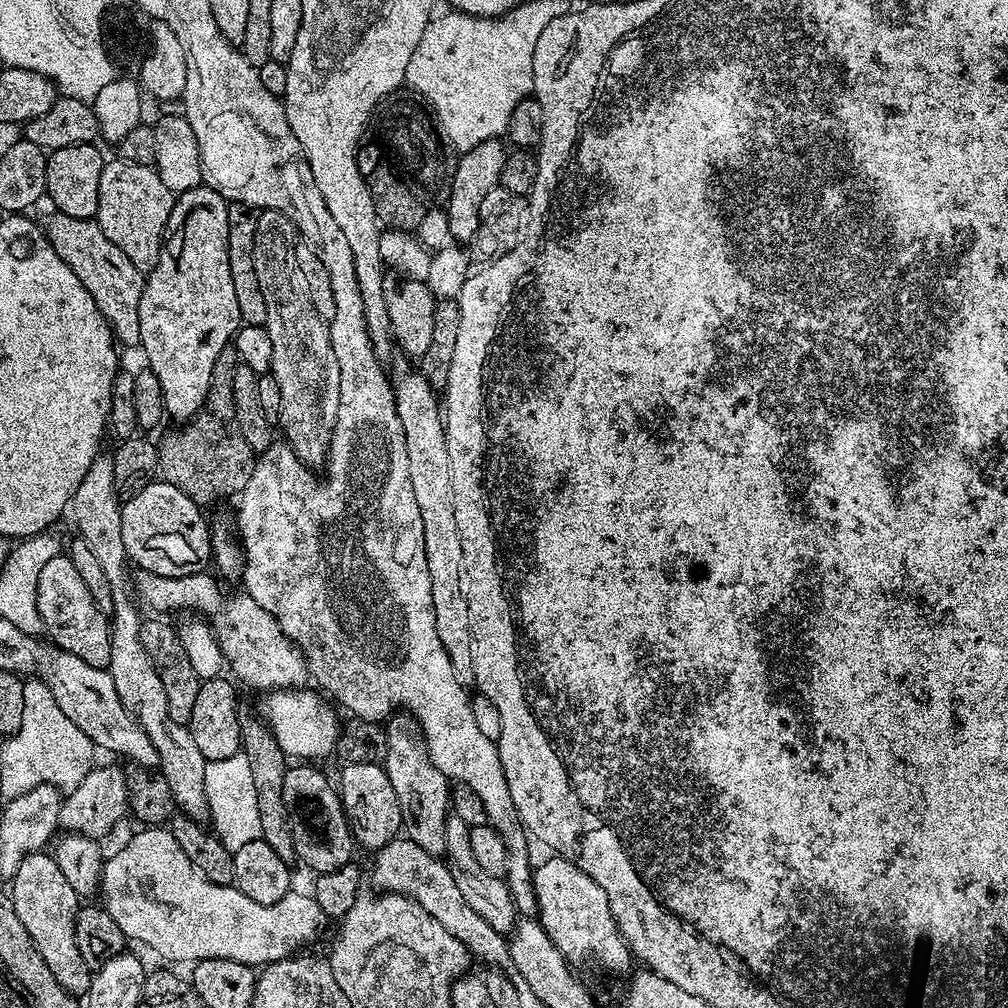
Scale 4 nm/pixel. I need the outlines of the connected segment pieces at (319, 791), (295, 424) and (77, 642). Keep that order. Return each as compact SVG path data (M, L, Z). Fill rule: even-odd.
M316 766L289 767L286 782L282 782L282 798L286 798L288 814L292 817L295 859L300 859L306 867L313 868L313 873L319 874L353 863L354 841L337 785L333 781L331 784L318 769L312 767Z
M273 208L263 209L256 217L254 230L254 274L258 274L258 286L262 286L262 298L266 298L266 322L264 329L270 334L272 367L270 375L278 382L282 394L282 406L278 423L284 431L283 439L291 444L302 463L309 466L323 465L328 459L328 444L336 428L340 405L340 375L338 358L334 358L334 346L330 342L328 324L314 310L314 302L308 293L306 278L302 278L300 256L296 252L298 233L289 216L281 216Z
M67 554L50 558L50 563L38 577L38 614L44 623L44 632L51 643L82 658L90 666L107 668L110 662L110 620L90 598L86 582L78 574Z

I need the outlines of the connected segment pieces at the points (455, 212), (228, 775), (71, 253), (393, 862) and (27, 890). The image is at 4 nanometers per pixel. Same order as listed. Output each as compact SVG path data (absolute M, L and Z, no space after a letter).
M500 138L478 142L478 146L474 146L469 152L459 153L450 177L450 187L446 192L449 234L453 241L471 242L475 238L478 226L485 215L484 203L487 202L488 195L492 191L497 191L500 175L508 160L508 153L505 141Z
M242 750L235 752L230 758L208 761L206 796L211 827L228 852L234 853L242 850L242 846L246 846L246 842L260 839L262 818L258 814L258 790L254 790L250 758L246 758L246 754Z
M53 211L51 215L46 223L46 231L50 246L54 246L58 258L62 258L62 262L66 262L66 266L78 274L78 282L86 286L98 310L102 310L112 328L113 337L121 345L139 345L138 306L142 302L145 273L140 272L138 266L134 266L134 262L130 262L130 258L126 258L126 254L122 254L122 250L118 250L110 238L106 238L106 234L102 234L95 219L70 218L58 211Z
M407 838L390 841L386 846L382 846L375 856L372 880L380 892L403 892L404 895L417 900L431 916L442 922L442 926L446 926L450 934L454 934L467 946L477 961L485 960L486 963L492 964L488 966L511 965L512 959L506 936L494 930L494 927L462 898L447 863L440 856L430 854L422 846L418 846L418 842Z
M47 851L31 852L26 858L22 858L22 864L10 878L10 895L14 902L14 911L22 926L34 938L34 946L38 946L38 954L50 966L54 978L62 982L62 986L73 996L80 998L87 993L92 984L93 969L86 966L82 954L78 950L78 941L74 938L74 926L76 925L76 913L81 907L81 897L77 896L74 886L66 882L66 874L58 866L55 855Z

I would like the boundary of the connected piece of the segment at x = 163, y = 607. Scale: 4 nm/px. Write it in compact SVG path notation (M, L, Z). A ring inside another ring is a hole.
M208 570L182 578L141 571L137 571L134 576L134 592L145 609L153 608L156 611L153 613L168 614L164 612L180 612L185 608L188 611L185 613L199 614L211 624L227 667L230 672L232 668L231 675L241 685L249 684L252 688L260 688L259 690L305 687L310 680L308 661L297 650L292 640L286 638L282 626L278 626L276 619L266 614L266 610L262 610L262 606L258 606L258 602L254 602L254 598L250 598L247 592L237 590L231 596L230 593L224 592L223 586L225 587Z

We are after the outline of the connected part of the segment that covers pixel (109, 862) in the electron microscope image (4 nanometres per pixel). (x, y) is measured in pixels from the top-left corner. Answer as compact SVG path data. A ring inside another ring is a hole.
M148 826L139 829L118 852L105 859L100 875L99 895L118 928L129 940L136 940L172 962L193 964L206 958L229 958L253 968L287 960L312 941L320 930L325 915L309 893L289 890L278 902L262 904L249 898L235 885L210 882L193 866L182 846L175 841L171 829Z

